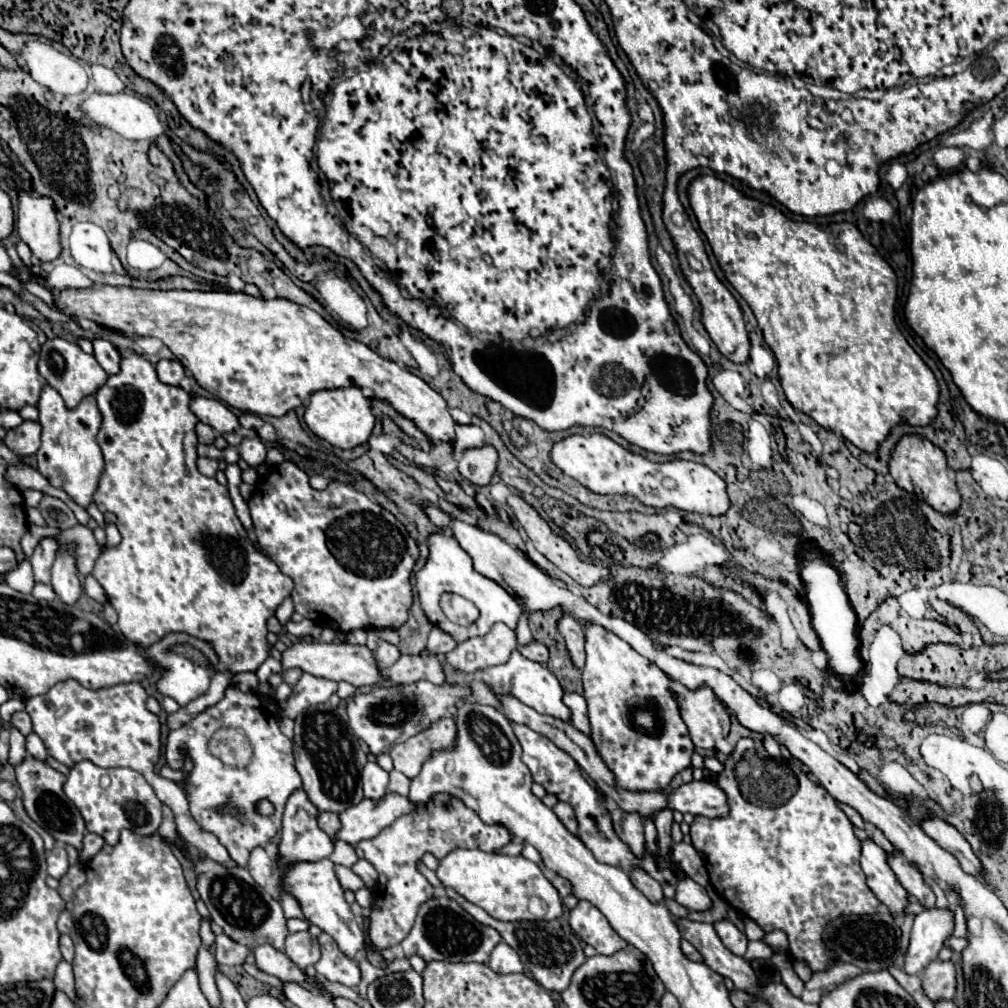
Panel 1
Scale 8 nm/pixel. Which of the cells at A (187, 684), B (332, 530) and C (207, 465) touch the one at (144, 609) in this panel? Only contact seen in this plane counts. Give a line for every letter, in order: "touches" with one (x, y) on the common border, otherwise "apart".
A: touches (195, 638)
B: touches (275, 564)
C: touches (202, 472)

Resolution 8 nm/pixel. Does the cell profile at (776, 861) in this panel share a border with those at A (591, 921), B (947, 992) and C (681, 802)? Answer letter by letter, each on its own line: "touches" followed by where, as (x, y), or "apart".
A: apart
B: apart
C: touches (726, 803)

